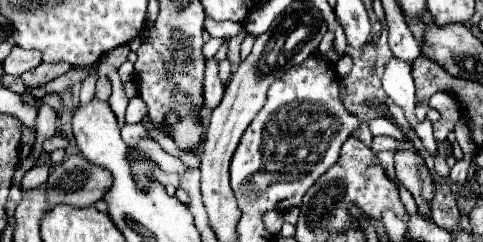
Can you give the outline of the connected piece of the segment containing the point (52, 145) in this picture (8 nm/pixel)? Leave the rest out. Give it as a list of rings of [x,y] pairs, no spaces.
[[[53,136],[53,138],[49,138],[49,140],[43,144],[45,152],[53,152],[53,150],[57,150],[57,148],[65,150],[67,146],[69,146],[69,138],[65,138],[65,136]]]

